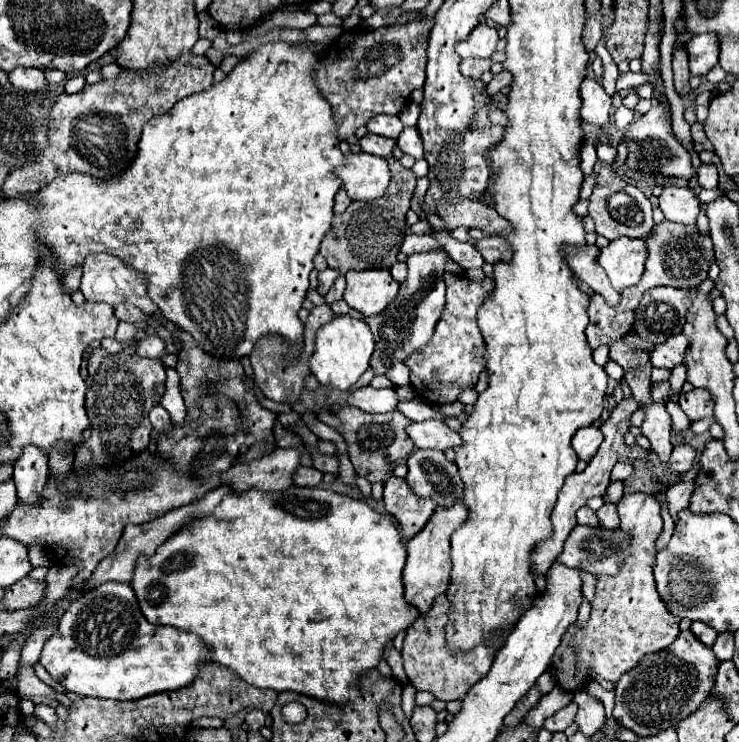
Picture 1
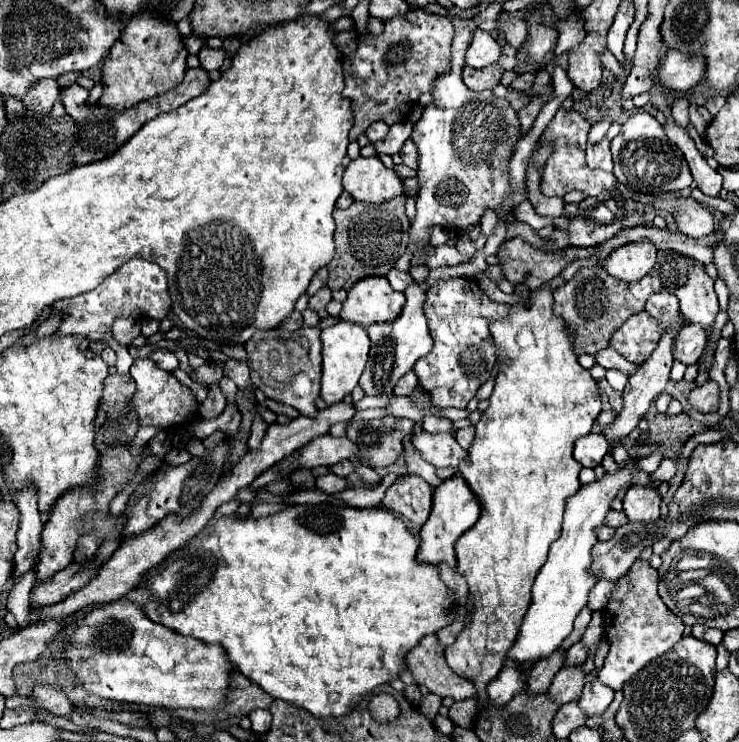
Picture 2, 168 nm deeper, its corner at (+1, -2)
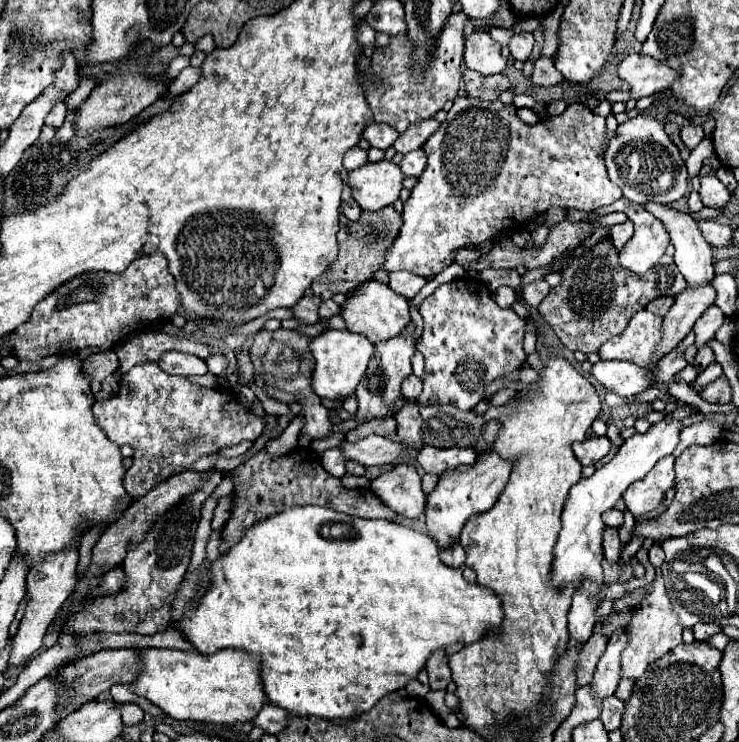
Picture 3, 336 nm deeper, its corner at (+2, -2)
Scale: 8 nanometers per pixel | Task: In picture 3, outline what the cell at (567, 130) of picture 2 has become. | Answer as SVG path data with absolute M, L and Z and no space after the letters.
M457 96L453 100L453 106L451 110L447 112L447 118L445 122L441 122L439 130L423 144L423 150L427 154L427 168L425 172L419 176L419 182L417 186L411 190L411 196L409 200L405 202L405 208L403 208L403 226L401 226L401 232L393 244L393 250L389 250L389 254L385 256L385 266L383 270L385 272L395 272L395 270L407 270L407 272L413 272L417 276L423 276L423 278L429 278L429 276L437 276L443 268L445 268L445 262L453 262L455 260L455 250L457 248L471 248L471 246L479 246L479 244L485 244L485 242L491 242L495 240L493 236L505 232L505 234L513 234L513 232L519 232L519 230L525 230L527 222L531 220L533 214L539 214L539 212L547 212L551 206L561 206L561 208L577 208L577 210L585 210L585 212L591 212L591 210L597 210L597 208L603 208L603 206L609 206L613 204L615 200L619 200L623 194L621 194L621 188L617 188L617 184L613 184L607 176L607 168L603 164L603 158L601 158L601 142L605 138L605 118L595 114L593 110L589 110L585 104L569 104L565 108L563 114L559 116L547 116L547 120L539 120L535 126L529 126L525 122L521 122L515 114L515 106L513 104L503 104L501 100L495 100L495 102L485 102L485 100L479 100L479 98L469 98L469 96Z

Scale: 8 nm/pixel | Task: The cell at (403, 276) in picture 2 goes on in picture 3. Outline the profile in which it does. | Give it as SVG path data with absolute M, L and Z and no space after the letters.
M391 272L389 274L389 286L405 298L413 298L425 286L425 282L427 282L425 278L415 276L411 272Z

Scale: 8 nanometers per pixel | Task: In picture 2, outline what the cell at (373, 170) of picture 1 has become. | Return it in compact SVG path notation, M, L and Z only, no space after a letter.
M378 156L352 160L344 170L344 190L358 202L382 204L404 194L398 174L386 168Z

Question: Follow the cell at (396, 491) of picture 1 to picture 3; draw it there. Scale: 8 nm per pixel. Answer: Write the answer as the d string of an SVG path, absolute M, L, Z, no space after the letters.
M397 464L393 470L383 472L371 482L371 490L385 506L405 518L417 518L425 510L421 476L411 464Z

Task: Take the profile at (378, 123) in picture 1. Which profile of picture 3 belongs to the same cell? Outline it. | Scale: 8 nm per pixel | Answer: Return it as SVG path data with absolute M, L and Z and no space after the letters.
M373 122L369 128L365 128L363 138L373 146L373 148L381 148L387 150L395 140L397 140L397 130L393 130L387 124L377 124Z

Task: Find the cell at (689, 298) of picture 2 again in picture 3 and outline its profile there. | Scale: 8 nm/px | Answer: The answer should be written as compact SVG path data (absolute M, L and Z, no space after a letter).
M647 202L643 204L655 218L659 218L663 222L663 226L667 228L667 232L671 234L671 244L675 246L675 264L679 268L679 272L685 276L689 288L699 288L705 284L711 284L715 274L713 274L713 254L711 254L711 246L701 238L701 232L697 230L697 222L693 220L691 214L683 214L679 210L673 210L671 206L665 204L655 204L655 202Z

